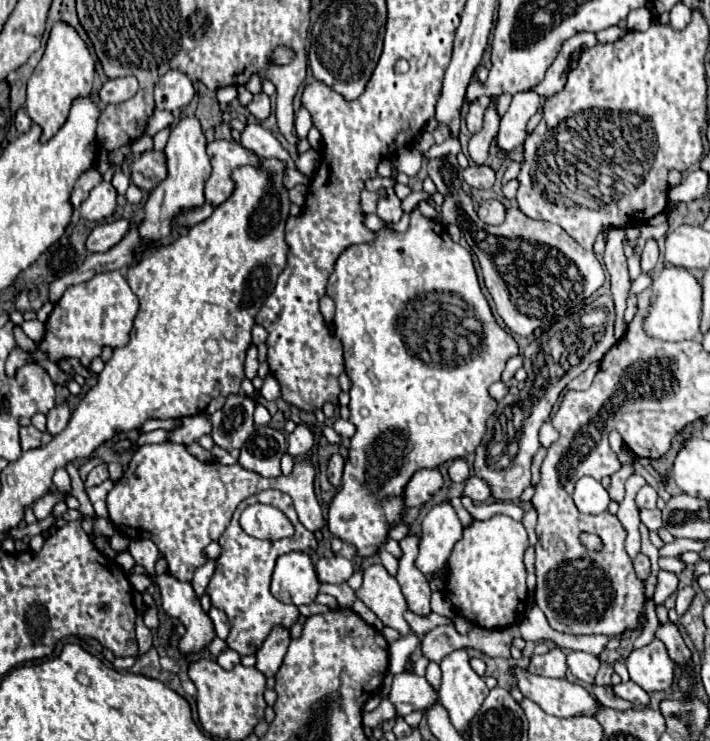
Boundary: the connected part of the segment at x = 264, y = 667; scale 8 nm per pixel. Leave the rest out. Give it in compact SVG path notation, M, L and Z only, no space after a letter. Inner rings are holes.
M275 626L273 632L267 636L267 640L263 642L263 646L259 648L259 652L255 654L257 658L257 664L255 668L259 672L263 672L267 678L275 676L275 672L281 668L283 664L283 656L287 652L287 646L289 646L289 630L281 628L281 626Z

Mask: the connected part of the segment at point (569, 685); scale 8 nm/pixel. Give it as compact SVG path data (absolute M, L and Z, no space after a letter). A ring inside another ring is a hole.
M513 666L511 674L513 674L521 694L525 698L537 702L547 714L563 716L563 718L577 716L577 714L593 716L597 712L597 708L601 706L577 682L569 682L565 678L557 680L557 678L537 676L519 666Z

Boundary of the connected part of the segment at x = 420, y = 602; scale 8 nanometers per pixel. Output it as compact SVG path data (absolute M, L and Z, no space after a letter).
M413 534L405 536L399 544L403 550L403 558L399 560L399 572L397 572L397 582L401 584L401 590L407 598L409 610L415 614L429 614L429 598L431 598L431 588L425 580L425 576L415 568L415 558L417 558L417 538Z

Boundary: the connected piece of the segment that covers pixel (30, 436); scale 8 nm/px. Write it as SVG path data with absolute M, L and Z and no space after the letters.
M23 426L21 428L21 448L31 450L41 446L41 432L35 426Z

